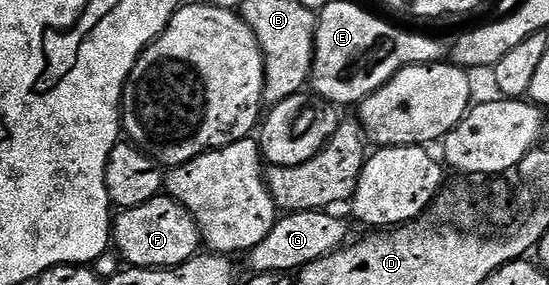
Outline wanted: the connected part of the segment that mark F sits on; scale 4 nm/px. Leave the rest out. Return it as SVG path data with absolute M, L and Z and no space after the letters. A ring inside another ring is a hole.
M160 195L141 207L122 210L113 221L113 245L128 266L137 269L176 269L201 249L199 228L193 215L169 196Z

